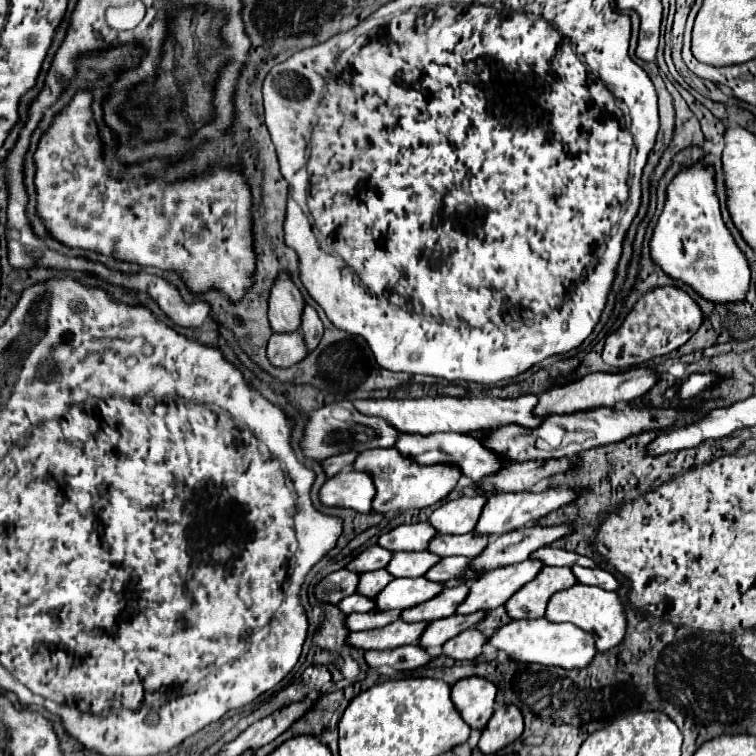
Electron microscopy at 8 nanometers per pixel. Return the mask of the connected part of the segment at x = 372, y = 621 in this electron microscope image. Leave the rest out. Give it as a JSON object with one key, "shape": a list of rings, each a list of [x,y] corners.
{"shape":[[[374,610],[374,612],[366,612],[366,614],[348,614],[344,620],[344,626],[348,630],[374,630],[374,628],[382,628],[388,626],[390,622],[400,618],[400,610]]]}

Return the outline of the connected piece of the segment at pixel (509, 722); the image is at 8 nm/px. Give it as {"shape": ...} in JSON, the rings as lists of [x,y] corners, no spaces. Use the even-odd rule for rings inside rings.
{"shape":[[[504,704],[498,706],[486,728],[482,730],[482,736],[478,740],[478,750],[482,754],[494,754],[520,738],[524,730],[522,722],[522,712],[514,704]]]}

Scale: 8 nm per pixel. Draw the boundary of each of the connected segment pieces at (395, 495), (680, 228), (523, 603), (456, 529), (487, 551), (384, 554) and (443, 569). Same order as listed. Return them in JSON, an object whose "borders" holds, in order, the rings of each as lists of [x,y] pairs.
{"borders":[[[[378,448],[378,450],[360,452],[354,460],[354,470],[360,470],[372,476],[374,486],[376,486],[376,496],[372,500],[372,512],[378,512],[378,514],[430,506],[442,500],[444,496],[448,496],[448,492],[456,486],[460,478],[460,470],[454,466],[444,466],[444,464],[420,466],[404,458],[394,448]]],[[[694,164],[672,180],[664,212],[650,240],[650,252],[668,276],[690,284],[706,300],[736,302],[746,296],[750,266],[722,222],[714,194],[714,170],[708,166]]],[[[544,566],[534,580],[524,584],[508,598],[504,608],[510,618],[542,618],[550,596],[558,590],[574,586],[576,582],[578,580],[570,568]]],[[[462,496],[436,508],[428,522],[440,534],[468,534],[474,530],[484,508],[484,496]]],[[[558,524],[558,526],[526,526],[522,530],[512,530],[496,540],[490,540],[488,546],[482,550],[480,556],[472,560],[474,568],[486,568],[486,572],[510,564],[518,564],[526,560],[534,550],[554,542],[572,532],[572,526]]],[[[368,546],[366,550],[362,550],[358,556],[354,556],[346,568],[352,570],[352,572],[368,572],[368,570],[378,570],[378,568],[384,568],[392,558],[392,552],[380,548],[380,546]]],[[[464,556],[458,558],[442,558],[438,564],[434,564],[434,568],[430,568],[430,572],[426,572],[428,580],[434,582],[452,582],[452,580],[476,580],[480,578],[482,572],[470,570],[470,560]]]]}

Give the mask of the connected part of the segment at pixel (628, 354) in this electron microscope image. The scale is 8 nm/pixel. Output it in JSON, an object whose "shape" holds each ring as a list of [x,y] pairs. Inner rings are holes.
{"shape":[[[658,286],[644,294],[634,304],[634,310],[626,316],[624,324],[612,336],[608,336],[602,358],[608,366],[630,368],[650,358],[664,356],[686,344],[690,336],[702,326],[702,320],[702,310],[688,292],[676,286]]]}

